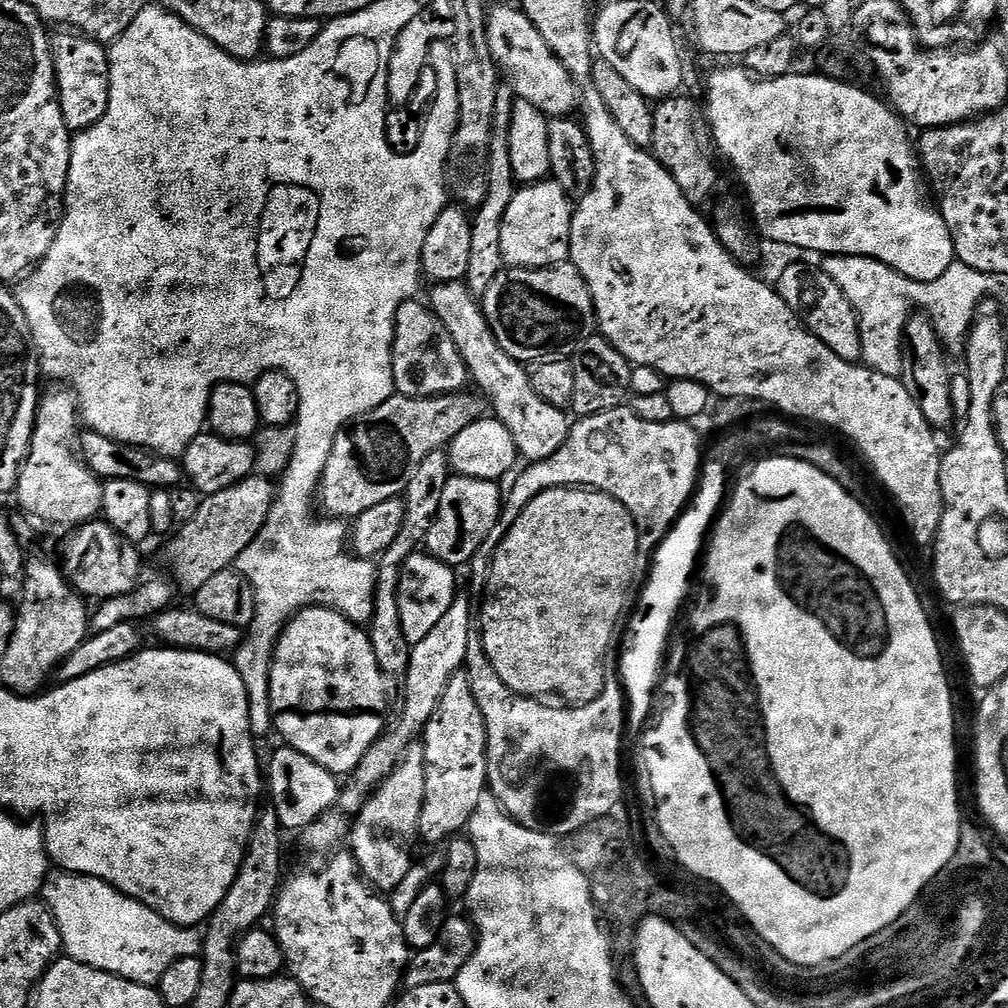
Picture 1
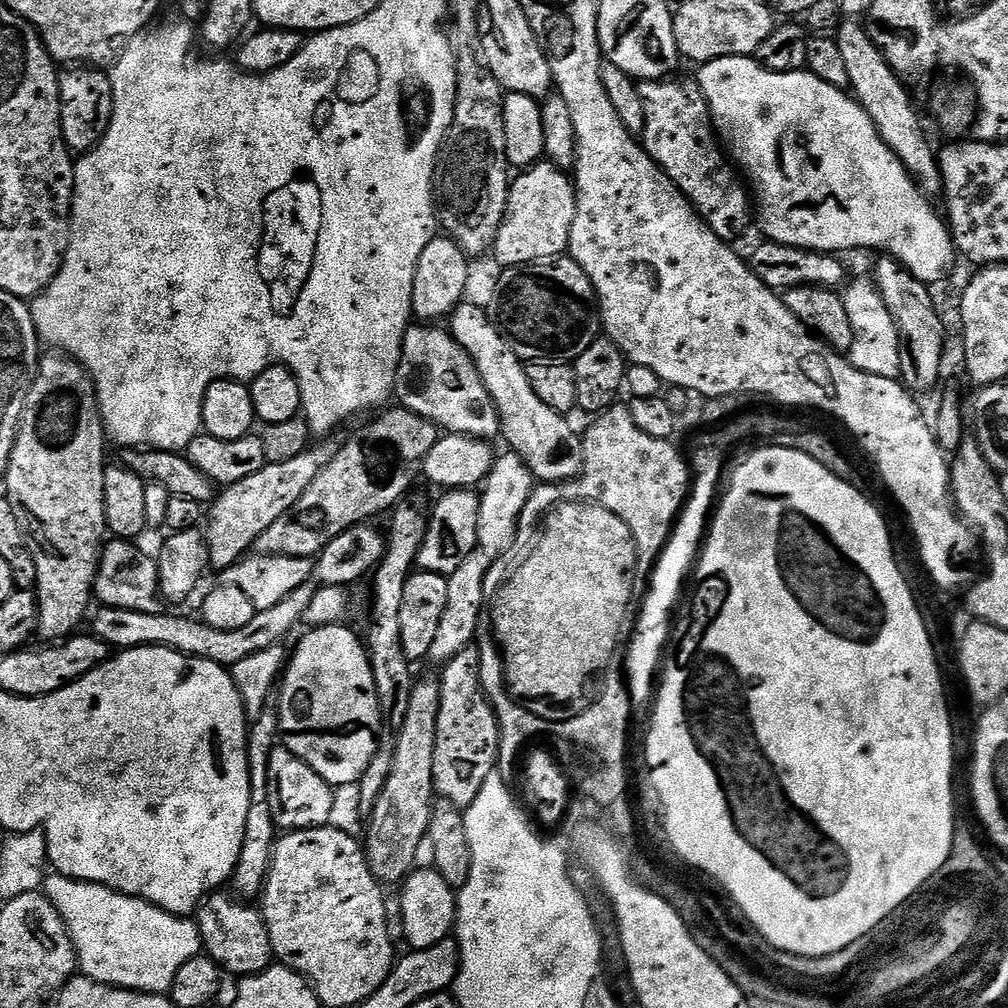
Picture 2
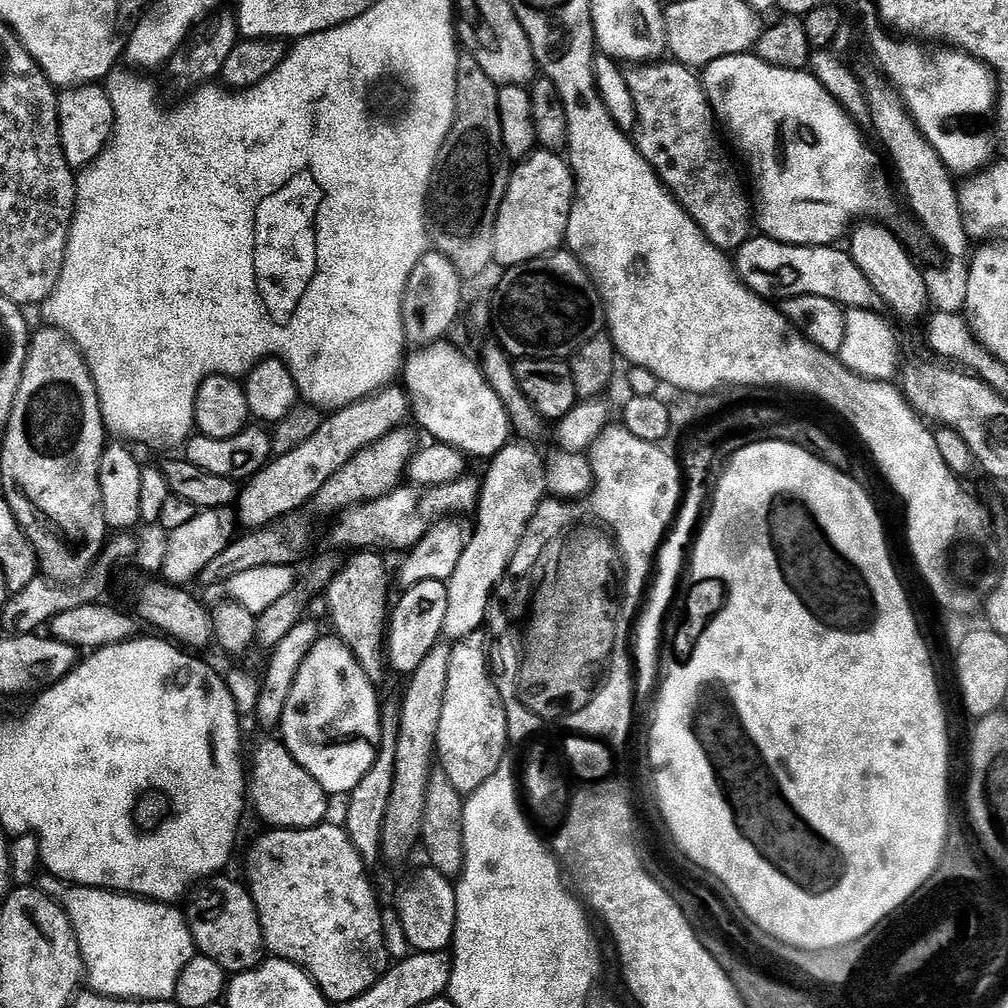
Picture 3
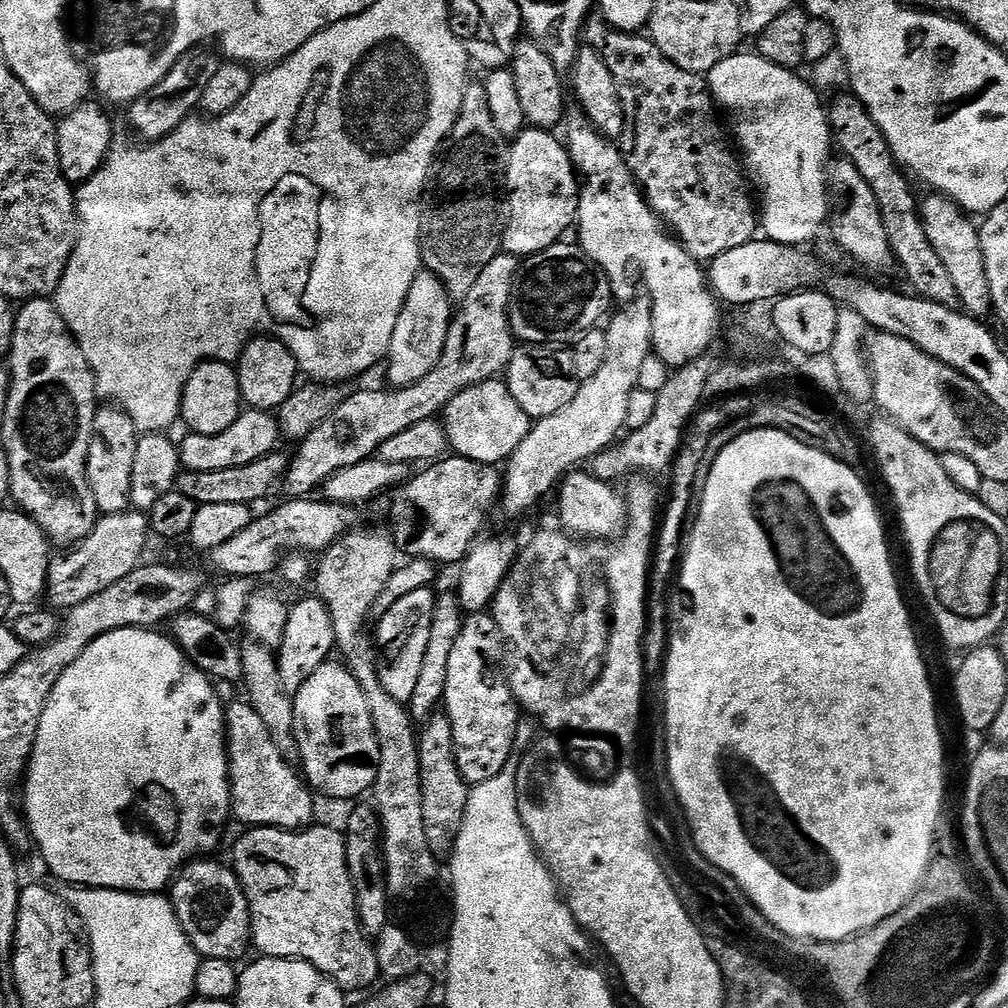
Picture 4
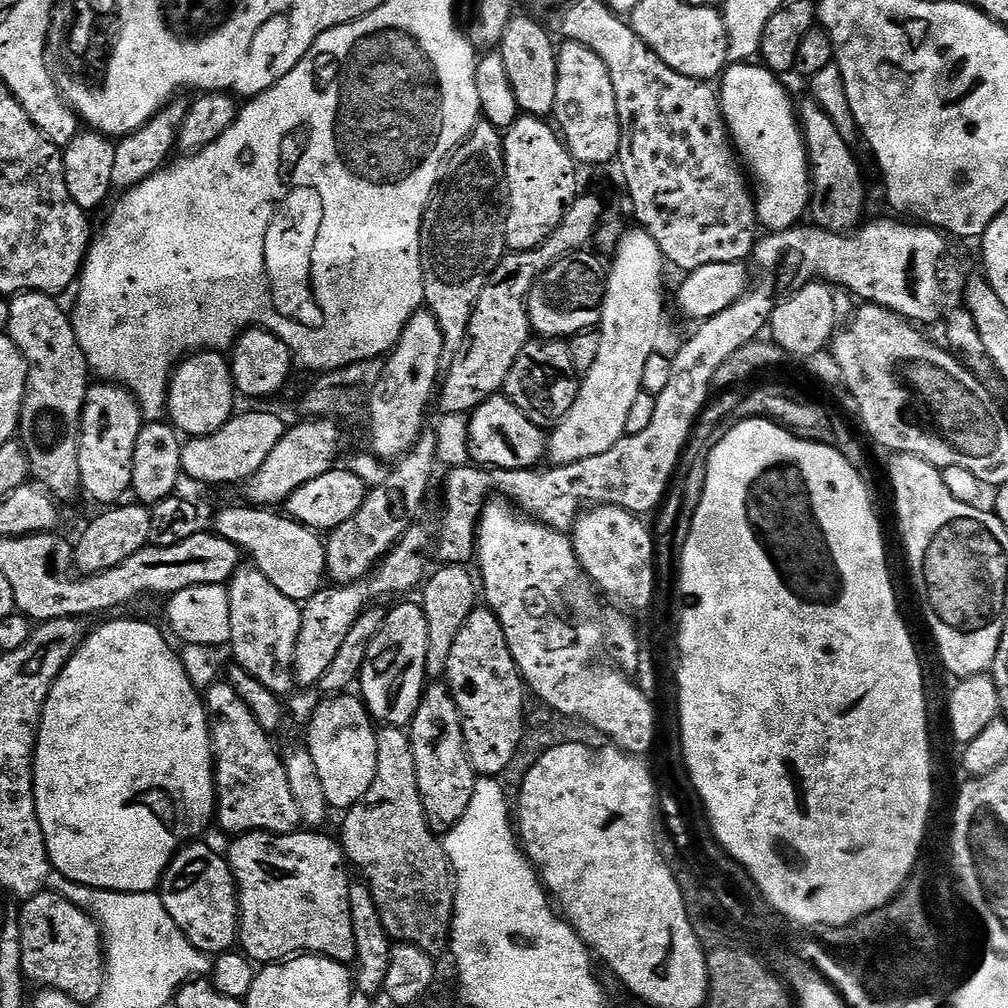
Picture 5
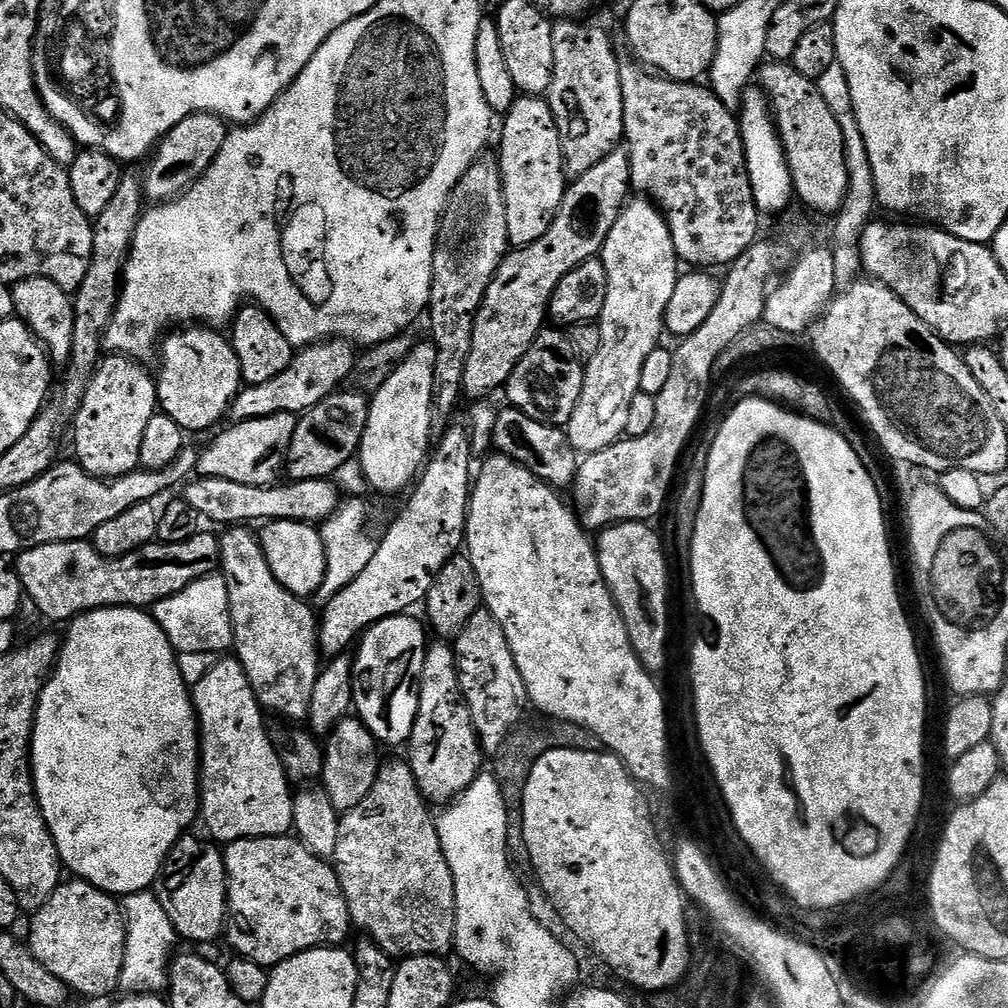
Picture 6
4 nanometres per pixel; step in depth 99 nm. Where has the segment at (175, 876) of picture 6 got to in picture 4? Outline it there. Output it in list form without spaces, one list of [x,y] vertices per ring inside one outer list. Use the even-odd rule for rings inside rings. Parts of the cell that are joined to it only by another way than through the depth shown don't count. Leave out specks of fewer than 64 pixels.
[[[197,858],[184,865],[170,888],[174,914],[194,950],[206,960],[240,962],[252,944],[252,915],[240,879],[227,863]]]

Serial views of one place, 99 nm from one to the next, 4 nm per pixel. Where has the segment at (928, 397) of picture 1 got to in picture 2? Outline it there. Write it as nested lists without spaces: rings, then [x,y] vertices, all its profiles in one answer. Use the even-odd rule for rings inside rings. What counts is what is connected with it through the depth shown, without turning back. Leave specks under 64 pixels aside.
[[[881,255],[879,259],[874,283],[898,330],[899,379],[913,394],[932,392],[940,380],[940,367],[944,364],[944,320],[936,309],[936,300],[932,297],[933,289],[914,278],[914,274],[906,271],[892,257]]]

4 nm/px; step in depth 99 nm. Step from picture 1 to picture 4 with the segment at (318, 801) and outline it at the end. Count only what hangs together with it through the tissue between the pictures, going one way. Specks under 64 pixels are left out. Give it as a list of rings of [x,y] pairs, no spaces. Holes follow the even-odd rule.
[[[237,702],[227,705],[226,723],[228,725],[228,771],[232,778],[232,811],[235,819],[240,819],[244,826],[257,828],[303,830],[309,827],[313,823],[312,815],[316,812],[315,806],[312,805],[313,789],[305,783],[301,773],[293,765],[284,761],[278,746],[274,746],[274,738],[270,738],[270,730],[266,730],[266,722],[258,718],[251,704]]]

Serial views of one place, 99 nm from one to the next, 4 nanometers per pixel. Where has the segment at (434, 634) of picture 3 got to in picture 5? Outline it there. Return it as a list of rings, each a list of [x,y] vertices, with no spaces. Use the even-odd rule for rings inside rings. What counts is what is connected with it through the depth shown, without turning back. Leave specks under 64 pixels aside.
[[[419,603],[393,607],[382,630],[374,642],[370,642],[366,662],[360,671],[358,692],[368,707],[369,716],[380,726],[404,728],[411,725],[424,696],[427,676],[426,614],[423,607]]]

